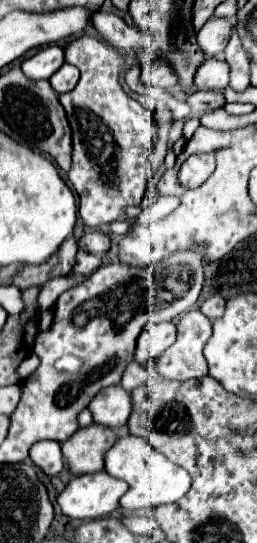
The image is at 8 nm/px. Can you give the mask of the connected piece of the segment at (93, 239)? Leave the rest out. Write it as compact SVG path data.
M96 231L96 233L86 233L80 241L78 247L88 251L88 253L96 253L96 255L104 255L110 249L110 237Z

